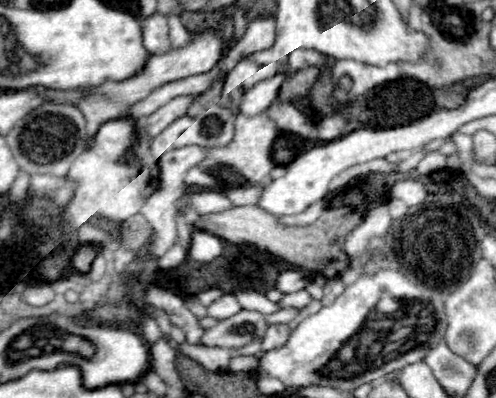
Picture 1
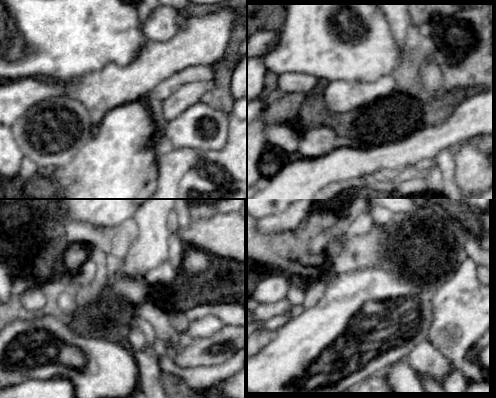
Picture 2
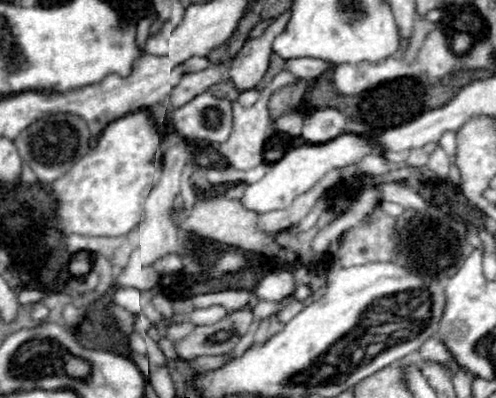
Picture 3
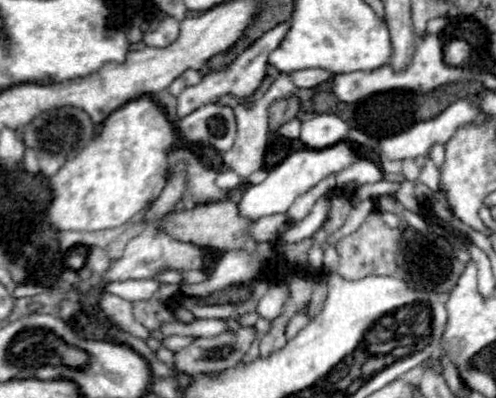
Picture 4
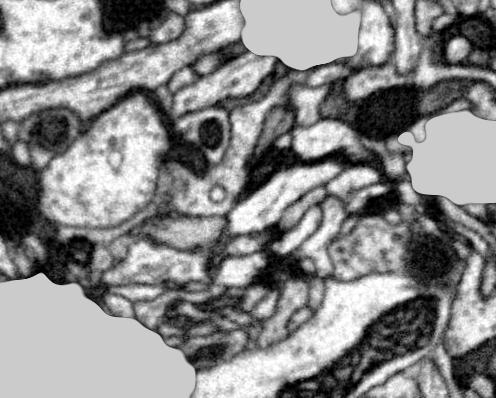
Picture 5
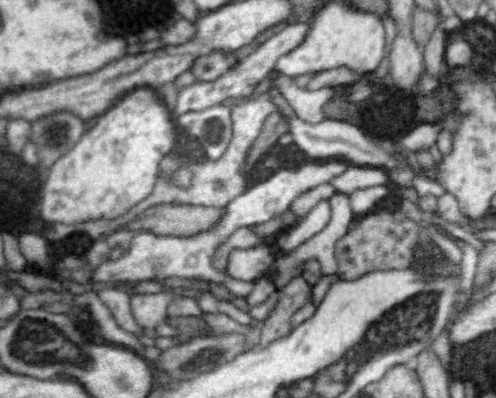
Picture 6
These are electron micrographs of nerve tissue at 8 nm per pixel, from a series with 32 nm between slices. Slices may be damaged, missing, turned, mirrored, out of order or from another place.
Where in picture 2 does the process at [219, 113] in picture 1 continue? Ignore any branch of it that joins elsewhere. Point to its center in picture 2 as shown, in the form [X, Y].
[200, 127]

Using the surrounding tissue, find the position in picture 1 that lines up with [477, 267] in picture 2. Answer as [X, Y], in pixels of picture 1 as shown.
[491, 265]

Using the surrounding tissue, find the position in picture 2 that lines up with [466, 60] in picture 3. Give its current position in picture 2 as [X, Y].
[461, 76]

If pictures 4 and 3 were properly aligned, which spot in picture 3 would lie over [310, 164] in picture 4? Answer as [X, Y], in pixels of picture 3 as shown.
[310, 161]

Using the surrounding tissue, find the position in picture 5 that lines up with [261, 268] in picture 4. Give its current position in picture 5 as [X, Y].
[256, 276]

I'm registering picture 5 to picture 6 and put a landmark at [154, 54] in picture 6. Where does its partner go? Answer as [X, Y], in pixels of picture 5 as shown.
[148, 53]

